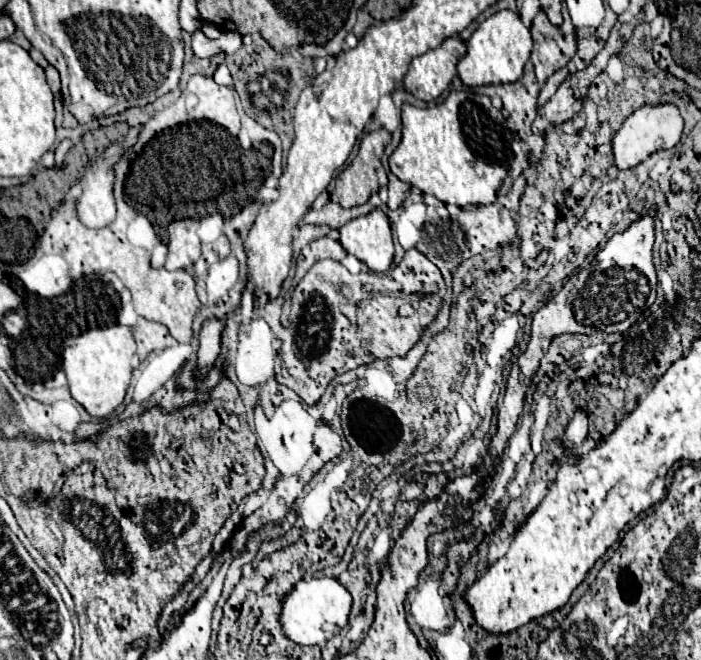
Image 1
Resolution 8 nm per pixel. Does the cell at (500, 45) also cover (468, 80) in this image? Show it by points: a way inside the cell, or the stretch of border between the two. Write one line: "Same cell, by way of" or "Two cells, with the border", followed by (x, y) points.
Same cell, by way of (488, 61)

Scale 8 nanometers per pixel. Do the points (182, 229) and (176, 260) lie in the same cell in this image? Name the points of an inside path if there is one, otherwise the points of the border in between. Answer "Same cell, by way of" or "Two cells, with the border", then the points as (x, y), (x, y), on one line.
Same cell, by way of (182, 246)

